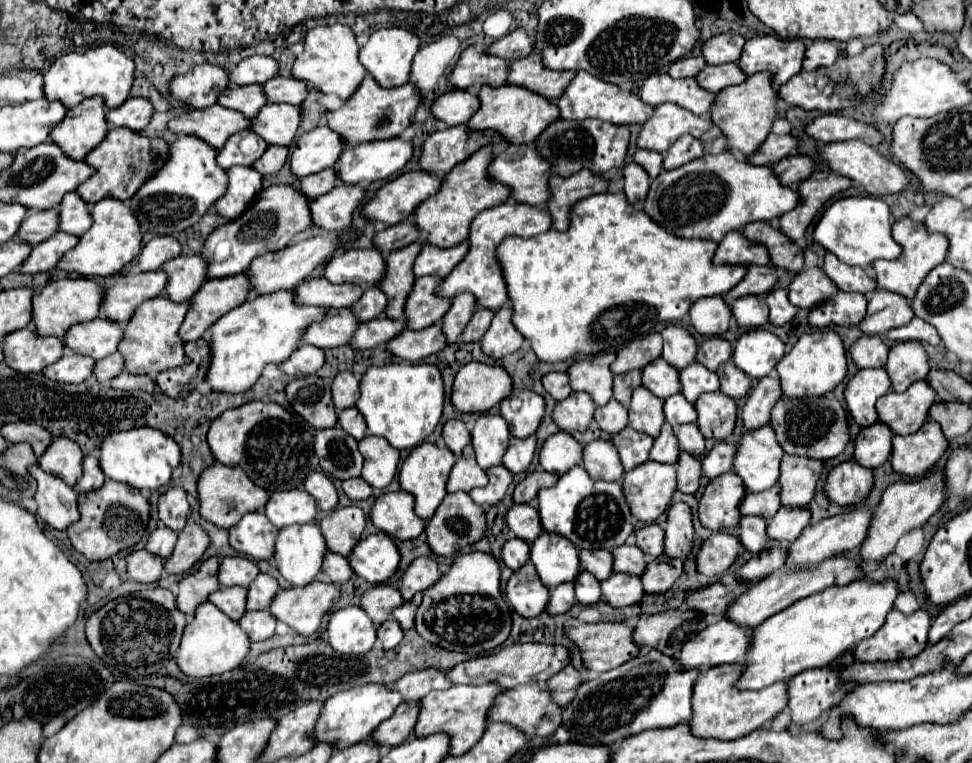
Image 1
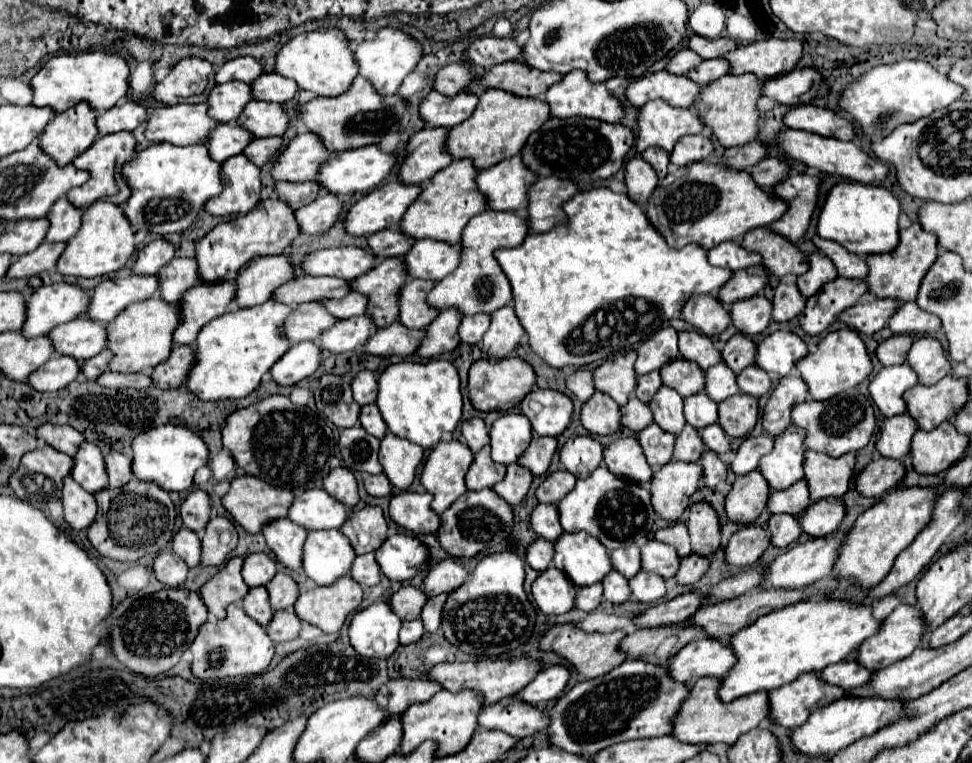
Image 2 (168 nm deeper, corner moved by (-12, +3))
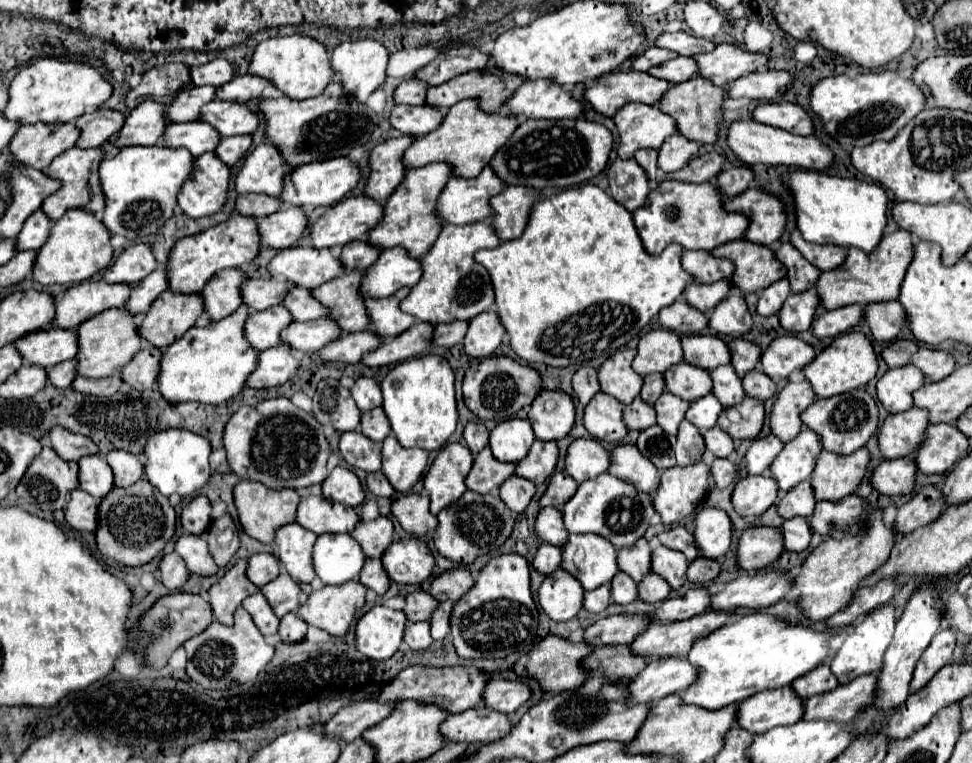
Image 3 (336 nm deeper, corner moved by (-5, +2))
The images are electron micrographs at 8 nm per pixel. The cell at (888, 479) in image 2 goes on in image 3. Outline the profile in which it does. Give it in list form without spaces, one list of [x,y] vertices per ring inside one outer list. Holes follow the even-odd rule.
[[[913,457],[885,459],[871,477],[871,483],[883,495],[911,495],[915,489],[917,465]]]

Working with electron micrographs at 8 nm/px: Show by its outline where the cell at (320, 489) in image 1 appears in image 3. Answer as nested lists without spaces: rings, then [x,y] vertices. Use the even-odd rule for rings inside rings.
[[[335,467],[323,481],[323,495],[329,501],[339,501],[349,507],[359,507],[365,499],[359,477],[345,467]]]

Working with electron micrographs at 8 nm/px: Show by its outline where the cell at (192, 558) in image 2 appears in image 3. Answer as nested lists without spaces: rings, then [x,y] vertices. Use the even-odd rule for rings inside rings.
[[[185,533],[183,537],[177,539],[175,543],[175,551],[181,555],[181,559],[185,561],[187,569],[195,575],[203,575],[203,577],[211,577],[219,571],[219,567],[215,565],[211,553],[209,553],[209,545],[207,539],[201,535],[191,535]]]

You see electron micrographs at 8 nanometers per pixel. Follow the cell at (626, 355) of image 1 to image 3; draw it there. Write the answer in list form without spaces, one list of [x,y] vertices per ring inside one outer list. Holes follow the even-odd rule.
[[[655,329],[639,339],[639,353],[633,361],[633,369],[639,375],[663,373],[679,361],[683,361],[681,335],[667,329]]]

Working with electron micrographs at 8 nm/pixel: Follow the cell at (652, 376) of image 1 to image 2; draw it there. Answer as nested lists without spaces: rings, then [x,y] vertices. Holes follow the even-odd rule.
[[[678,358],[660,370],[664,386],[676,390],[682,398],[692,396],[704,388],[704,370],[698,364]]]

